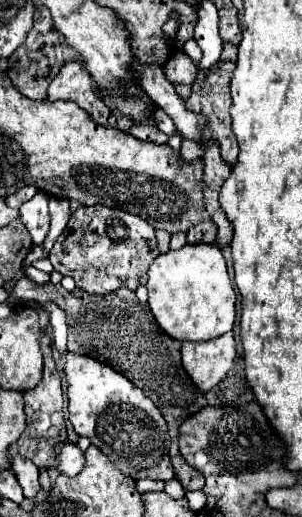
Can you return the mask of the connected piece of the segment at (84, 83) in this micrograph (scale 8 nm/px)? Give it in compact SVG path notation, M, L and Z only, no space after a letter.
M78 61L66 63L60 69L60 73L56 75L56 79L50 83L48 101L58 101L58 99L74 101L76 105L80 105L90 115L94 113L96 123L102 123L102 125L108 123L108 117L104 119L100 113L100 109L104 105L100 103L100 95L96 93L94 81L92 81L90 73L86 69L82 69L82 65Z

